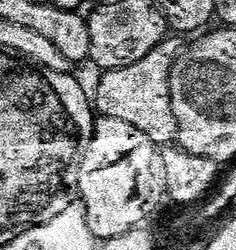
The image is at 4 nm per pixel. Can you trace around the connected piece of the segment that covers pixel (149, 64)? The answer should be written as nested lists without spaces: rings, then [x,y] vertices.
[[[166,38],[158,46],[154,46],[154,50],[150,50],[150,54],[146,54],[146,58],[142,58],[142,62],[134,62],[134,66],[122,66],[104,72],[101,75],[100,85],[96,88],[96,96],[94,92],[94,108],[101,117],[109,116],[118,118],[118,122],[130,122],[130,126],[142,130],[158,146],[175,145],[180,134],[180,127],[174,118],[170,78],[172,68],[176,65],[177,58],[180,57],[182,44],[172,39],[176,38]]]

